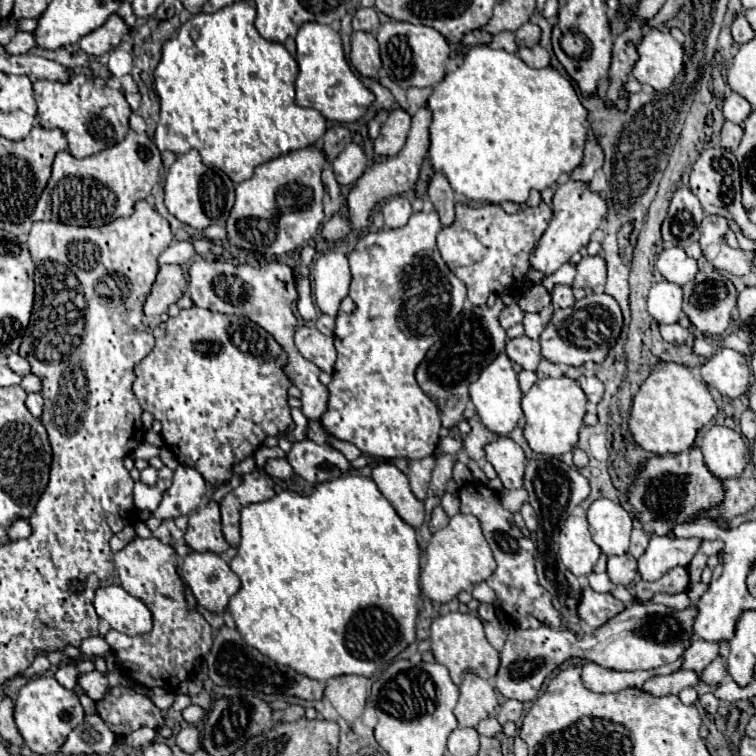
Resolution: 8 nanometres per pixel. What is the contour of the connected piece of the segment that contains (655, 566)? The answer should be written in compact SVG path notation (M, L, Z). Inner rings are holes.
M652 536L646 552L638 558L638 572L644 580L658 580L676 566L688 568L700 544L700 538Z

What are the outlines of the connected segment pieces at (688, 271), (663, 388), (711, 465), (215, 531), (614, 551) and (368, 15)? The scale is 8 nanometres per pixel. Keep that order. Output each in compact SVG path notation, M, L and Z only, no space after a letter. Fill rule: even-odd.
M672 246L662 250L662 254L658 256L656 268L660 270L660 274L674 284L688 284L696 272L698 272L698 262L694 258L690 258L680 246Z
M658 362L634 396L628 426L640 448L658 456L680 454L692 448L696 432L710 424L716 414L718 406L710 396L708 386L698 380L688 366L676 362Z
M712 426L700 444L708 470L718 480L738 478L750 462L750 450L744 438L726 426Z
M208 502L206 506L194 510L188 516L188 528L184 540L196 552L222 554L228 550L228 542L224 540L220 530L218 502Z
M608 498L594 500L588 508L592 540L606 556L622 556L628 552L632 520L628 512Z
M358 8L354 18L352 18L352 28L354 30L366 30L366 32L372 32L376 34L378 32L378 14L374 8Z

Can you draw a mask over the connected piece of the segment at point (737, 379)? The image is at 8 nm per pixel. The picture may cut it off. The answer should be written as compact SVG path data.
M724 348L708 358L700 366L700 376L708 386L716 388L722 396L728 398L746 394L750 384L750 368L744 360L744 354L730 348Z

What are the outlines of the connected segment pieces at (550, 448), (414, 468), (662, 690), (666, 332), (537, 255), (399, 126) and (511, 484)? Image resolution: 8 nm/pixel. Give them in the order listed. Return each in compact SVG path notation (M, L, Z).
M540 378L522 398L522 410L526 416L524 438L528 446L542 456L560 456L576 448L582 418L586 414L586 394L572 378Z
M428 456L428 458L424 458L424 460L404 460L404 458L398 458L398 460L394 460L394 464L406 474L414 496L424 502L426 496L428 496L430 474L432 474L432 470L434 470L436 458L434 458L434 456Z
M678 670L668 676L654 676L654 678L646 680L644 692L652 694L652 696L668 696L668 694L678 694L686 686L696 686L696 682L698 682L696 672Z
M660 324L660 334L670 344L684 344L688 338L688 330L680 324Z
M566 180L556 188L552 212L552 220L530 256L530 266L534 270L540 270L544 276L554 274L564 262L570 260L574 252L580 252L580 248L588 244L590 234L600 226L606 216L606 202L598 194L590 192L588 184L576 184L574 180Z
M404 108L390 110L388 120L384 122L380 136L374 140L374 150L380 156L396 156L406 144L412 116Z
M500 436L494 442L490 442L484 450L486 460L496 468L504 488L516 490L524 486L526 456L524 450L514 440L510 440L508 436Z

